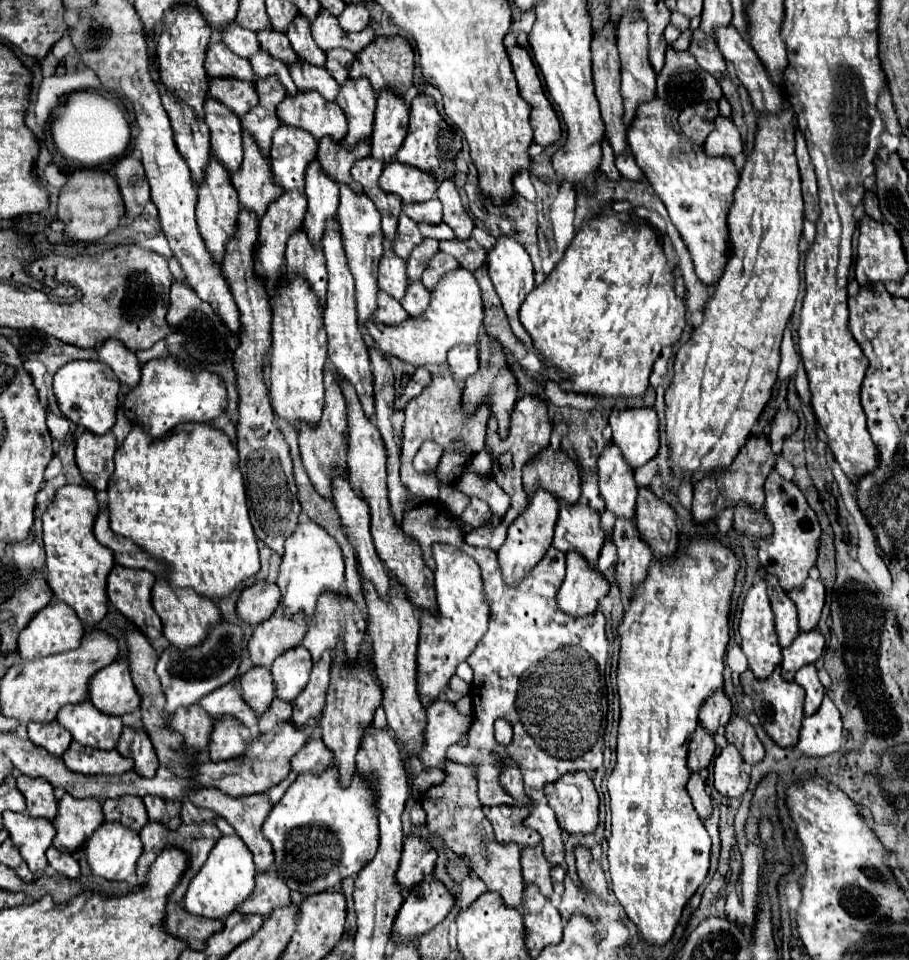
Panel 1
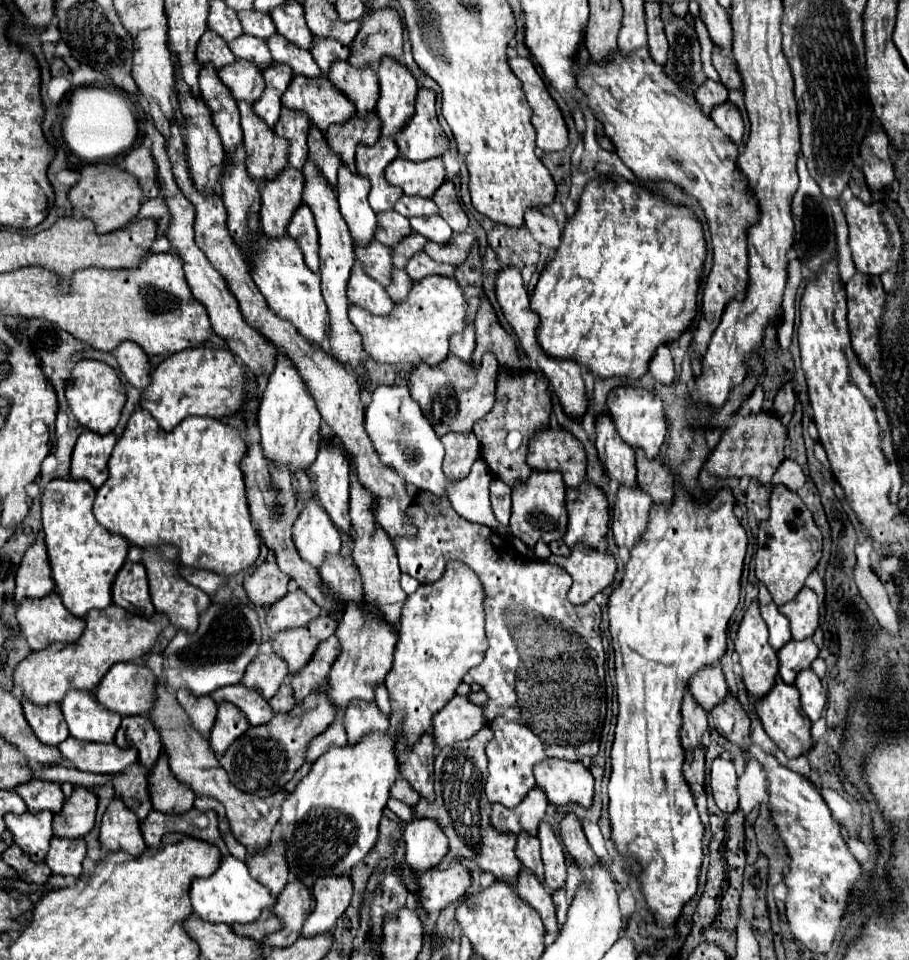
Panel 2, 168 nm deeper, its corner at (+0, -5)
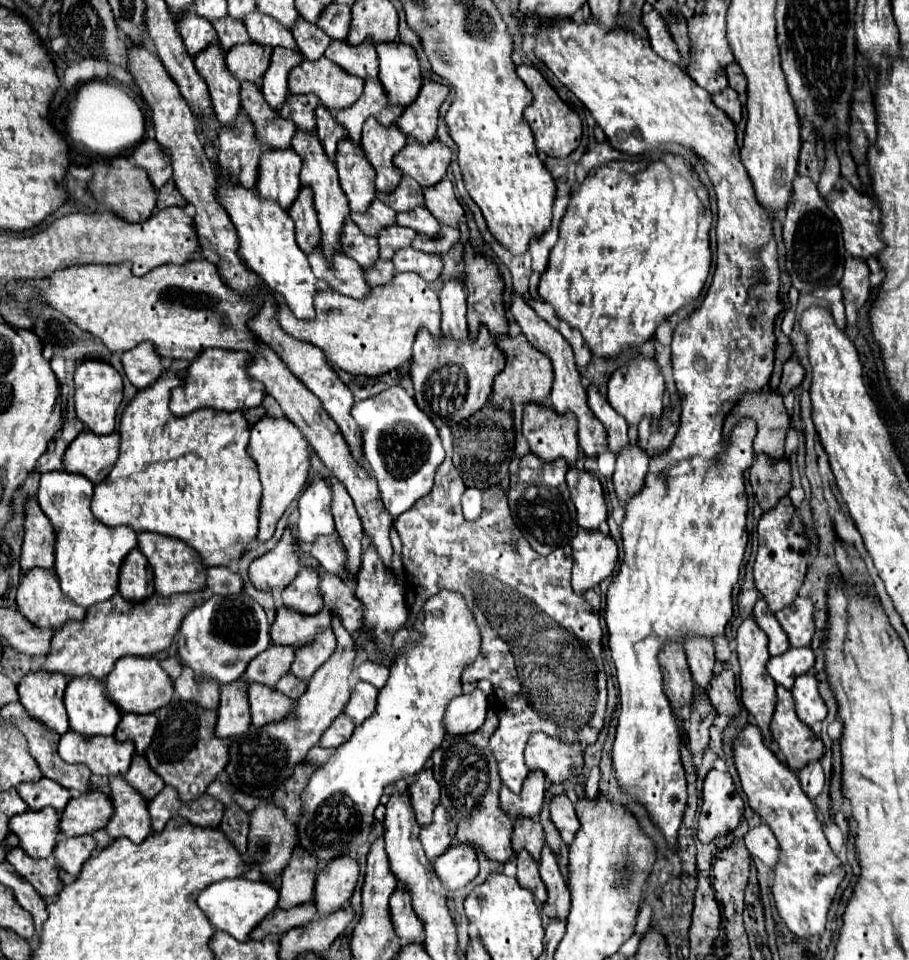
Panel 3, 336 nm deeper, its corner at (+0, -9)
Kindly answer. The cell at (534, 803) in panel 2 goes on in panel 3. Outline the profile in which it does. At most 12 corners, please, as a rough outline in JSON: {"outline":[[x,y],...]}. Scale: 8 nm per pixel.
{"outline":[[531,771],[523,795],[501,787],[501,807],[537,821],[547,783],[541,771]]}

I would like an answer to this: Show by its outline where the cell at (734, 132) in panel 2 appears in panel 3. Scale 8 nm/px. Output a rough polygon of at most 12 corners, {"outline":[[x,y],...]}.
{"outline":[[731,87],[713,97],[713,103],[737,125],[741,103]]}

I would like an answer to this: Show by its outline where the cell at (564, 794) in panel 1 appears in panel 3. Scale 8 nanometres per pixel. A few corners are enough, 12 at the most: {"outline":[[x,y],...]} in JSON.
{"outline":[[545,733],[527,741],[525,763],[563,785],[583,771],[579,745]]}

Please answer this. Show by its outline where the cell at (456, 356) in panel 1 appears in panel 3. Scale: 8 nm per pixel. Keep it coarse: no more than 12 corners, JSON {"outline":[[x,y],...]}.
{"outline":[[459,281],[441,287],[441,329],[465,341],[467,307]]}

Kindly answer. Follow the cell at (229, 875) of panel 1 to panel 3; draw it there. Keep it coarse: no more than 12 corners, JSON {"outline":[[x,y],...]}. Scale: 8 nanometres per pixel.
{"outline":[[245,877],[205,887],[197,905],[215,929],[247,941],[279,891]]}

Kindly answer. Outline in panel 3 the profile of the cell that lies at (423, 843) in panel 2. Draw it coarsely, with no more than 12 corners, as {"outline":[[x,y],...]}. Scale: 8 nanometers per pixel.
{"outline":[[439,805],[419,841],[429,861],[449,849],[455,827]]}

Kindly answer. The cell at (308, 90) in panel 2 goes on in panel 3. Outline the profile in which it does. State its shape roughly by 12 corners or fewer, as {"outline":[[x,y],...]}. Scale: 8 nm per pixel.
{"outline":[[325,57],[303,59],[289,91],[313,93],[339,111],[359,99],[363,79]]}

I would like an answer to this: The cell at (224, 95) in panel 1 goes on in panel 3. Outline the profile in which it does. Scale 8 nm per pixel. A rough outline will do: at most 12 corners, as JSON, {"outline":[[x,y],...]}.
{"outline":[[233,47],[225,55],[229,73],[257,83],[269,69],[271,51]]}

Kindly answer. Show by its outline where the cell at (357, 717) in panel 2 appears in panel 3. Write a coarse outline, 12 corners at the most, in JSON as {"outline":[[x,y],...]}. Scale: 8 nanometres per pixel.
{"outline":[[359,681],[345,715],[361,725],[373,715],[377,689]]}

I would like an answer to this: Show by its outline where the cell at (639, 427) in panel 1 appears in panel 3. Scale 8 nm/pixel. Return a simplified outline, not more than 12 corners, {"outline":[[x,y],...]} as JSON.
{"outline":[[645,357],[619,367],[607,401],[629,425],[663,417],[663,375]]}

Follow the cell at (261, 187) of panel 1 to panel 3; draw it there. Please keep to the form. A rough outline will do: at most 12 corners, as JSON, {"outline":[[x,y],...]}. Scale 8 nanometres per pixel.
{"outline":[[241,83],[241,107],[263,149],[291,149],[295,125]]}

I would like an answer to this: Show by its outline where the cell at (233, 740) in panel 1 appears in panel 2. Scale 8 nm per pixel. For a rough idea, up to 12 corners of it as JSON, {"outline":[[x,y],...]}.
{"outline":[[219,703],[209,743],[223,753],[247,729],[233,703]]}

